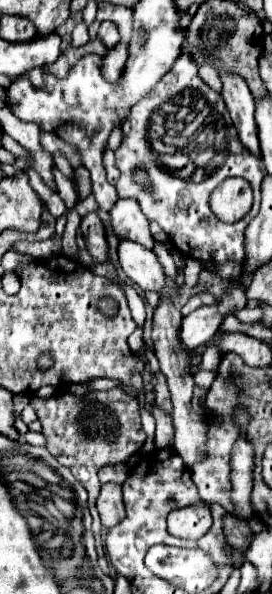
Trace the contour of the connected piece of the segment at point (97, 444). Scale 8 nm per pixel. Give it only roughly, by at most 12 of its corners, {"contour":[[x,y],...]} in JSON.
{"contour":[[120,388],[32,398],[46,448],[88,490],[98,565],[111,575],[98,470],[146,434]]}

